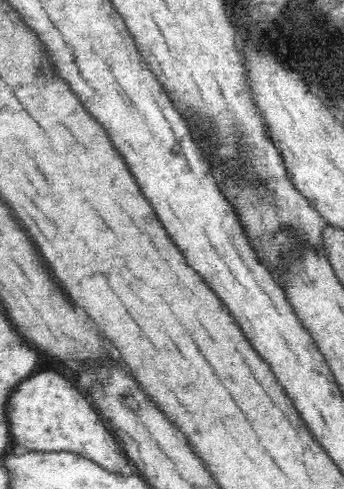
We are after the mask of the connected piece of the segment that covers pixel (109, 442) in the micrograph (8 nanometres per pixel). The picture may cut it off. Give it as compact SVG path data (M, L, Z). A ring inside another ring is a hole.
M46 370L46 372L38 372L34 376L30 376L28 380L24 380L16 392L10 396L8 400L8 427L12 436L16 438L15 442L26 446L30 451L50 452L50 451L66 451L73 452L77 455L85 456L92 459L94 463L99 464L108 472L121 473L122 468L129 463L125 454L120 454L120 443L113 436L107 425L101 420L99 414L96 414L90 402L58 372L54 370Z

